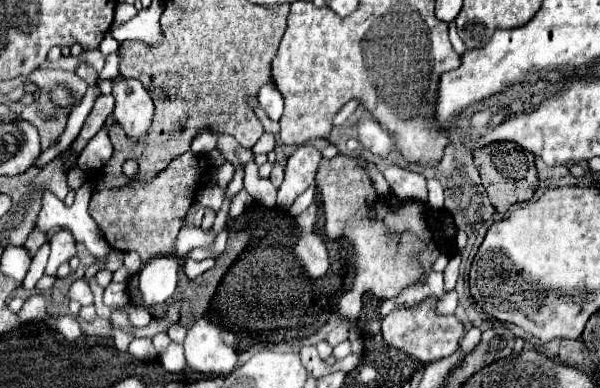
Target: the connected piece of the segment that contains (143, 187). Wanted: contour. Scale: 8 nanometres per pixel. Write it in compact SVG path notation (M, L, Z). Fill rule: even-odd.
M187 151L173 159L167 169L149 183L131 183L123 189L97 189L91 195L89 215L105 235L107 243L117 251L137 251L143 263L157 255L171 255L181 219L193 203L195 191L205 183L205 177L201 175L207 175L207 169L209 165L203 155Z

